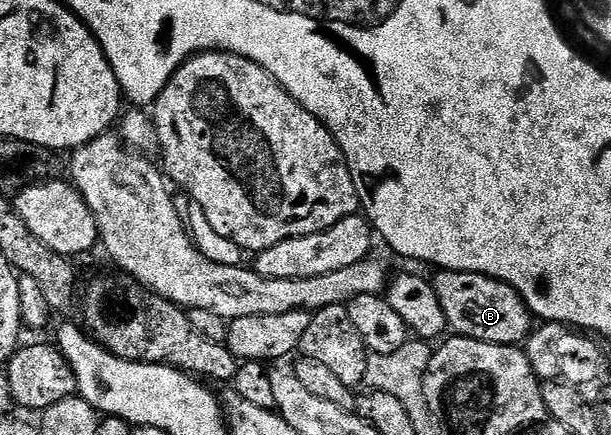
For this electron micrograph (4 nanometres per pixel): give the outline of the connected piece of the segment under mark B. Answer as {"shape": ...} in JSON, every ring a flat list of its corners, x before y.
{"shape":[[441,271,436,275,438,277,432,278,431,284,435,295,439,295,439,303,443,303,443,313,447,315,449,329,456,336,467,337,470,341,514,347,530,340,535,318,524,299,507,283,482,273]]}

